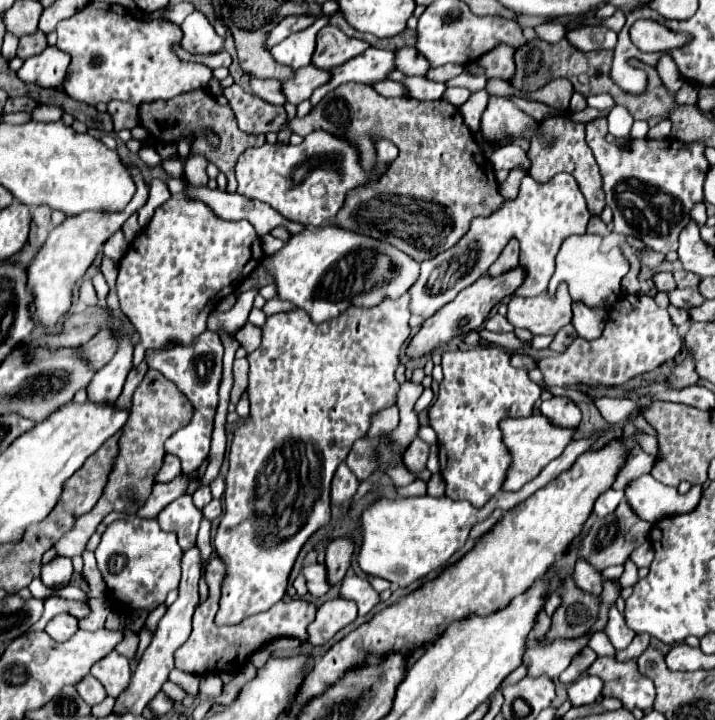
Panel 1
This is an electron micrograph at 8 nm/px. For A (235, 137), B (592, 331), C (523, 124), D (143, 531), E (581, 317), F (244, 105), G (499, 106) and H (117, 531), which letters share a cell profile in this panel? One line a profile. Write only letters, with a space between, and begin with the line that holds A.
A
B E
C G
D H
F

